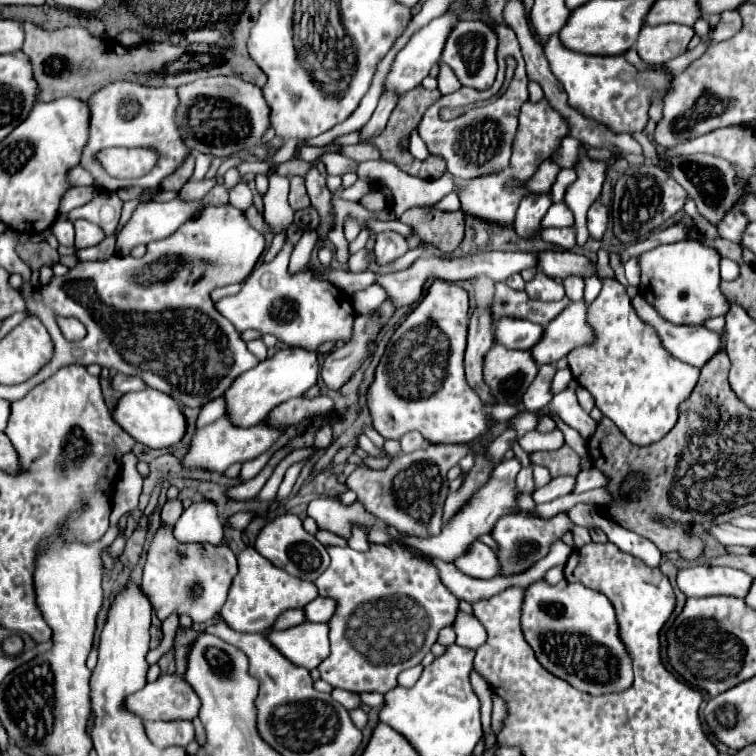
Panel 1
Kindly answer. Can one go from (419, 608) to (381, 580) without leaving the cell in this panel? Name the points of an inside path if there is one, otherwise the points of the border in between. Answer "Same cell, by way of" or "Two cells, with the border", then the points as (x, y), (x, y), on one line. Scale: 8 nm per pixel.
Same cell, by way of (395, 602)

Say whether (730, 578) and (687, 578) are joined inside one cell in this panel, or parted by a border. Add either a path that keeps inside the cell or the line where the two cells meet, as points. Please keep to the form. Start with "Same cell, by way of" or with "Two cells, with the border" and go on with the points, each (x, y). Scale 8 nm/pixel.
Same cell, by way of (709, 586)

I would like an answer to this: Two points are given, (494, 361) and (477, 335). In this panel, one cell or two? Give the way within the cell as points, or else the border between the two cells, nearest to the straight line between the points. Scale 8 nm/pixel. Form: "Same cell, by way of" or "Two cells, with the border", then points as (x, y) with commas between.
Two cells, with the border (494, 343), (493, 347), (484, 357), (483, 376), (484, 381), (491, 388), (497, 404)

